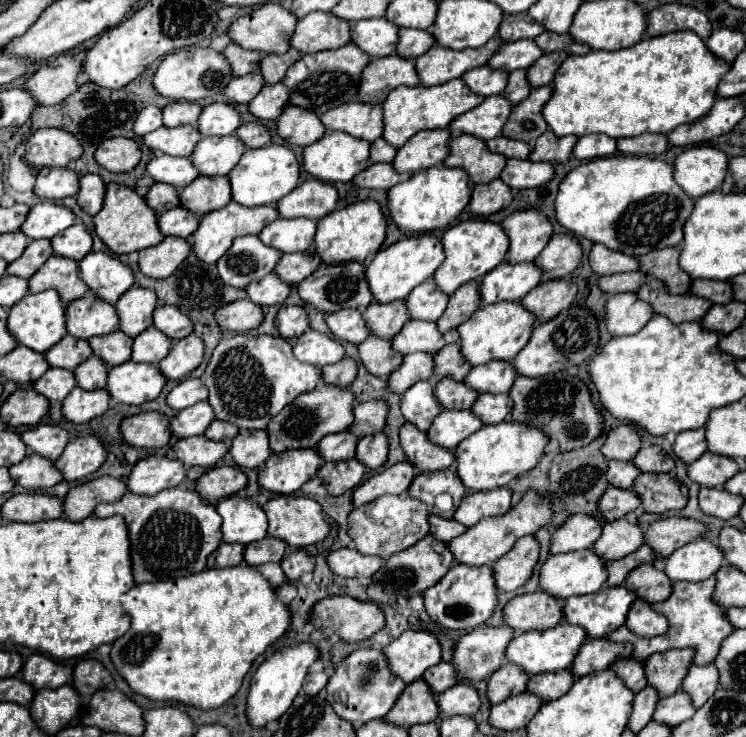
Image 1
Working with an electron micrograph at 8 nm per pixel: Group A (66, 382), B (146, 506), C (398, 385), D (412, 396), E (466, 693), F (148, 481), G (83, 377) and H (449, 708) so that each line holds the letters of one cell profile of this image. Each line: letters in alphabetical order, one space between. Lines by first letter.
A
B
C
D
E H
F
G

